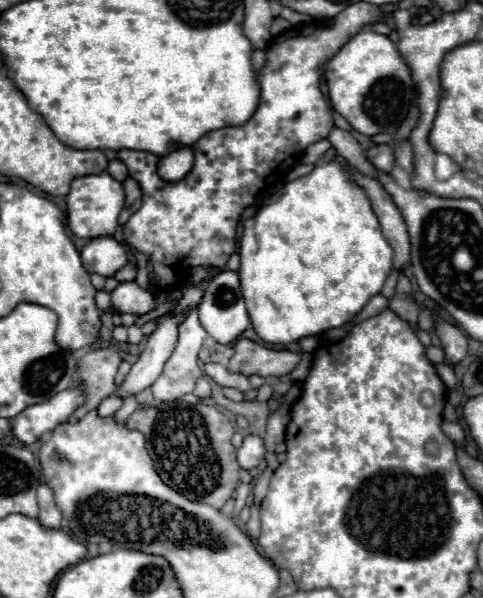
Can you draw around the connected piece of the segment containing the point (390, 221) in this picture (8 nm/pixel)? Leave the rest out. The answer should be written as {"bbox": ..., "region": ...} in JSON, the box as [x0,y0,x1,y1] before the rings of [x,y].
{"bbox":[350,168,410,272],"region":[[[350,168],[350,174],[352,174],[352,180],[368,192],[372,208],[380,220],[382,232],[394,250],[394,268],[402,272],[410,264],[410,238],[400,210],[396,208],[396,204],[392,202],[392,198],[388,196],[388,192],[378,180],[362,176],[352,168]]]}

